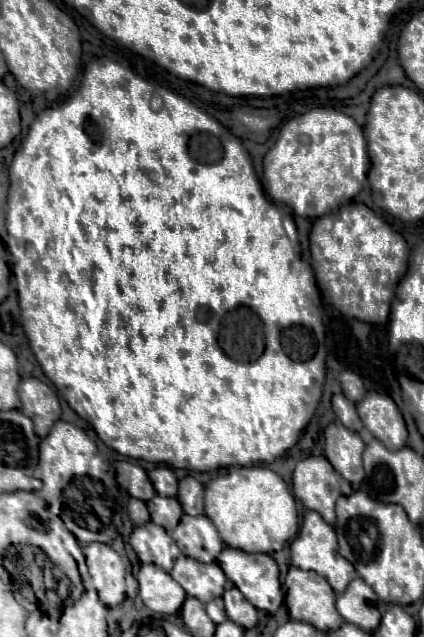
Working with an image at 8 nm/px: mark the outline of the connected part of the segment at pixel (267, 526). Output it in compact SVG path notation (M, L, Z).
M230 467L226 475L218 475L206 485L204 505L222 541L248 553L280 551L298 531L296 501L282 477L266 467Z

